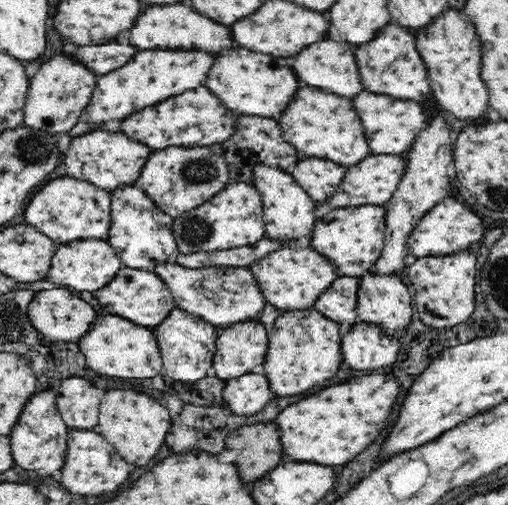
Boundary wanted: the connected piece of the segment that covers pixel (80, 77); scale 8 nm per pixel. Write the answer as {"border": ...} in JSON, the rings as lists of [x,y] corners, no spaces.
{"border":[[[63,54],[47,60],[39,68],[39,72],[35,72],[35,76],[29,76],[29,78],[31,78],[31,82],[29,82],[29,92],[27,92],[26,96],[27,104],[24,106],[23,125],[30,128],[31,131],[43,131],[57,136],[61,132],[69,132],[72,128],[75,128],[75,124],[79,122],[84,108],[91,102],[93,90],[98,84],[98,77],[88,68],[83,67],[82,64],[75,63]]]}

